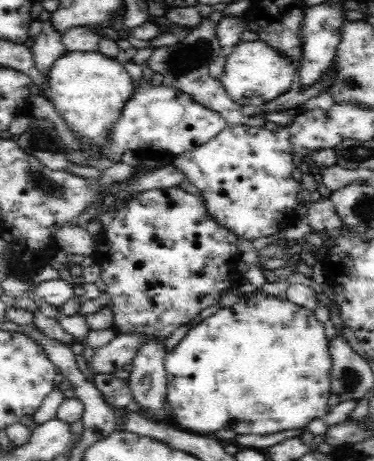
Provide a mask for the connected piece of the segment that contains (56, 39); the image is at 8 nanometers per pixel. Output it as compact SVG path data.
M49 18L42 24L41 34L32 41L33 45L30 46L30 49L35 66L46 76L53 61L67 51L62 34L53 27L51 18Z

